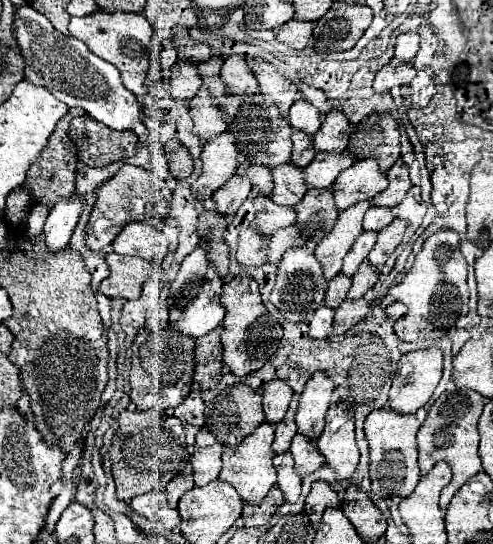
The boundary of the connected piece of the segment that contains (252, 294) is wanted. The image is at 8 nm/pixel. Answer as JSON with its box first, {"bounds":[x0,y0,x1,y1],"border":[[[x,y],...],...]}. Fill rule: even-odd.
{"bounds":[221,273,283,377],"border":[[[241,273],[223,285],[221,303],[225,307],[221,333],[223,367],[237,377],[259,371],[275,355],[275,351],[279,349],[279,339],[283,337],[279,321],[271,319],[265,305],[261,303],[259,285],[247,273]]]}

